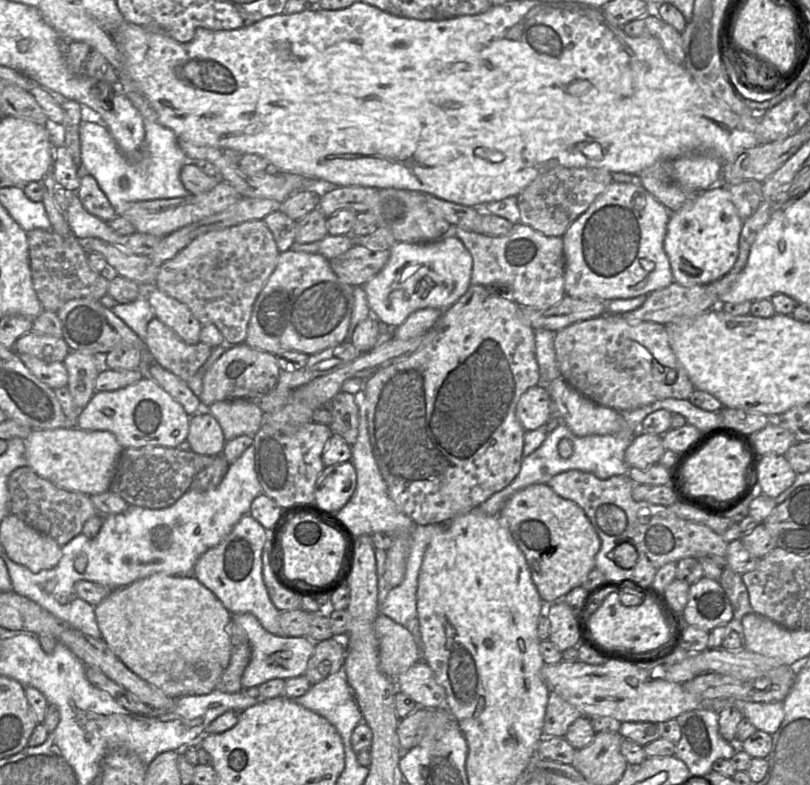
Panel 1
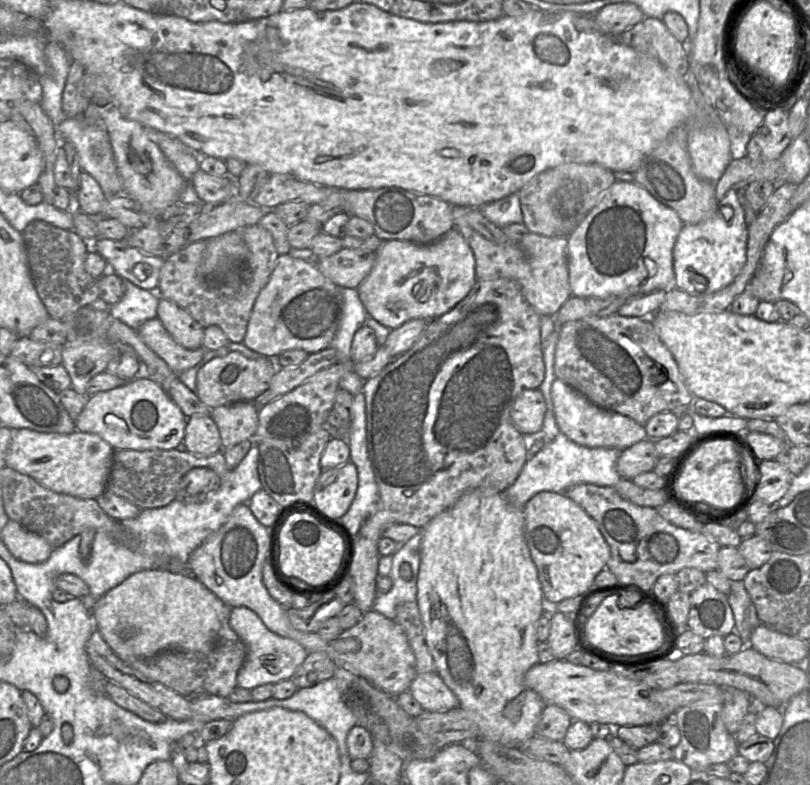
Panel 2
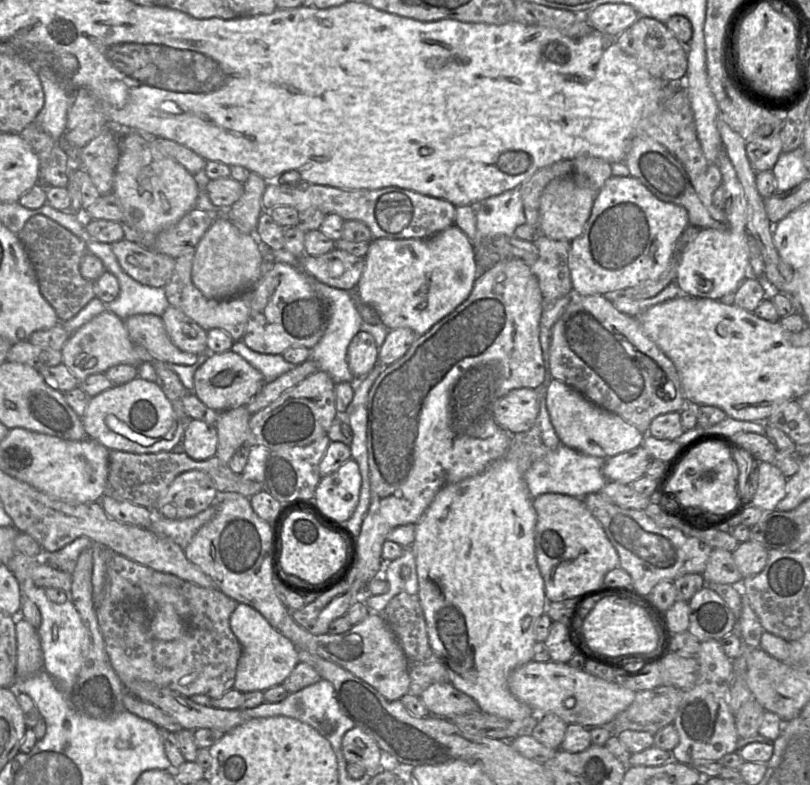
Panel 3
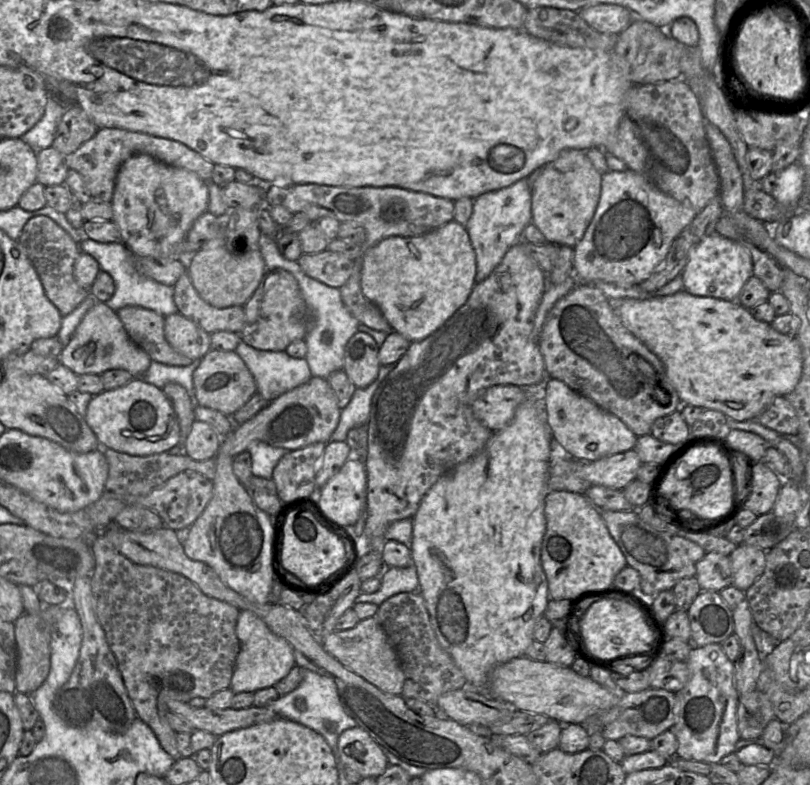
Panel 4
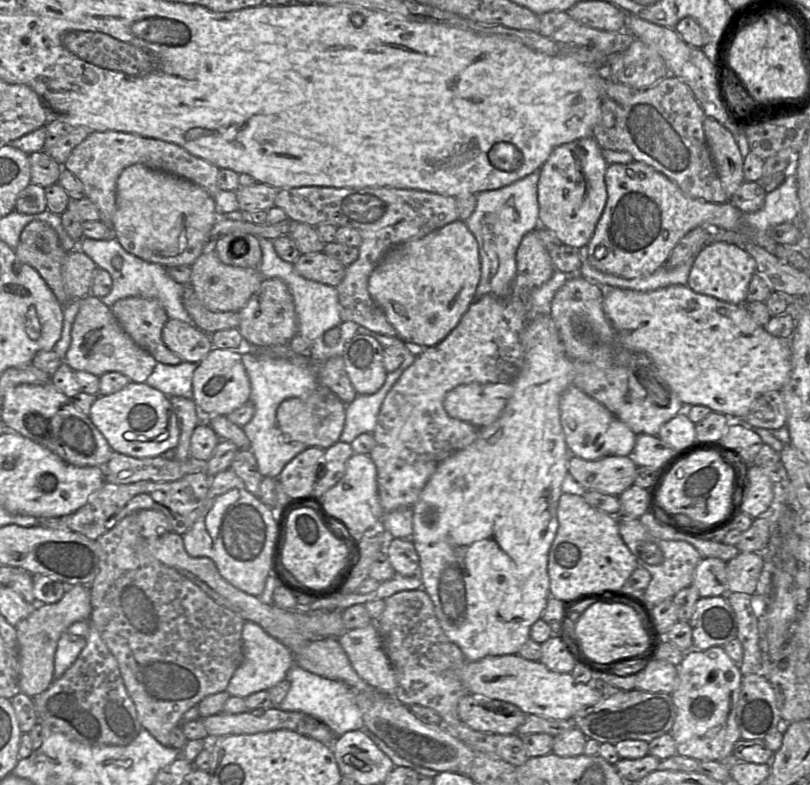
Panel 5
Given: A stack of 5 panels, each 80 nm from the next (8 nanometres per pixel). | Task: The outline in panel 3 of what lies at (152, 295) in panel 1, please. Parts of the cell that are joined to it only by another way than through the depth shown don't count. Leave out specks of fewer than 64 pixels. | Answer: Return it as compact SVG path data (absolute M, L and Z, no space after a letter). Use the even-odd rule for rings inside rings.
M174 306L161 315L167 335L181 351L196 355L207 352L207 332Z

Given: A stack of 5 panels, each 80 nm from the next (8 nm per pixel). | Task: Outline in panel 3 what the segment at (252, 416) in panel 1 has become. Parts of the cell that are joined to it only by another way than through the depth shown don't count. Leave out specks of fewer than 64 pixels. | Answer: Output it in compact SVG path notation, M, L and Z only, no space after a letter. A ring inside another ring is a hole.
M246 406L219 411L215 423L218 434L216 456L224 464L228 465L234 453L244 446L251 416Z

